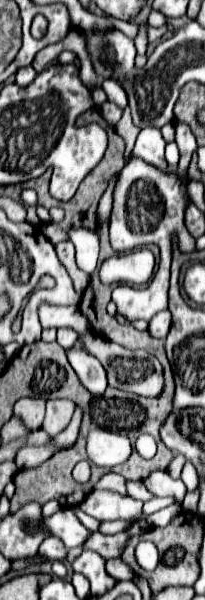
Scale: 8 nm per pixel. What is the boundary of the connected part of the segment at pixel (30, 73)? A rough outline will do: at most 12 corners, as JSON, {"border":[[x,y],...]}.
{"border":[[32,65],[18,69],[16,85],[24,87],[36,79]]}

